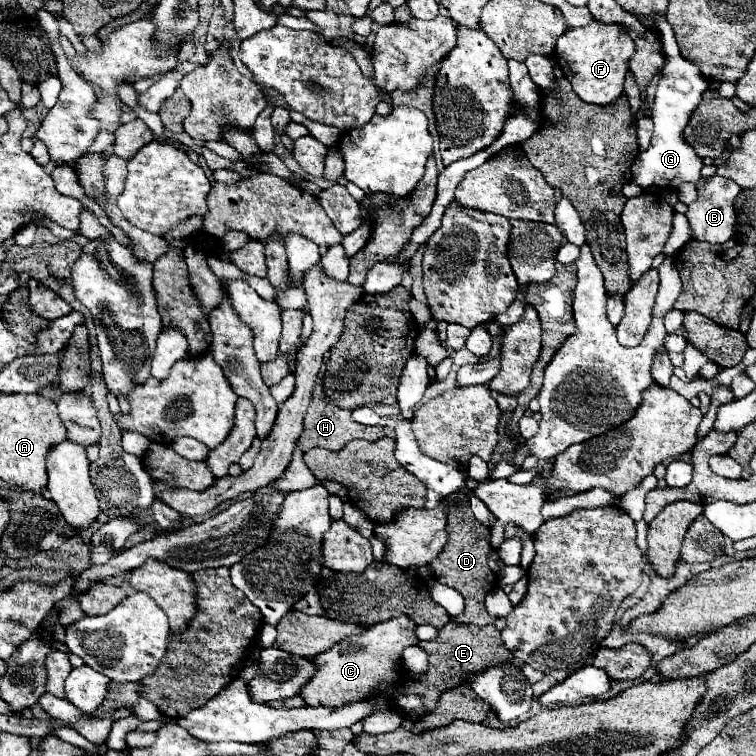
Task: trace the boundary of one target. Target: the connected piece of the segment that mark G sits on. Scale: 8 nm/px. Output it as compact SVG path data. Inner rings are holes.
M653 14L653 18L655 18L655 26L663 34L665 68L663 68L663 76L657 84L655 106L653 106L653 114L651 114L651 120L655 124L651 146L649 146L649 150L641 152L635 158L635 162L631 166L631 172L633 172L633 182L639 184L639 186L645 186L645 188L649 188L649 186L677 188L679 182L697 182L701 178L699 170L703 168L703 158L699 158L697 152L685 142L683 130L685 130L693 110L699 106L701 96L707 90L709 82L705 80L701 70L693 62L687 62L679 54L679 46L675 42L673 30L671 30L665 14Z

